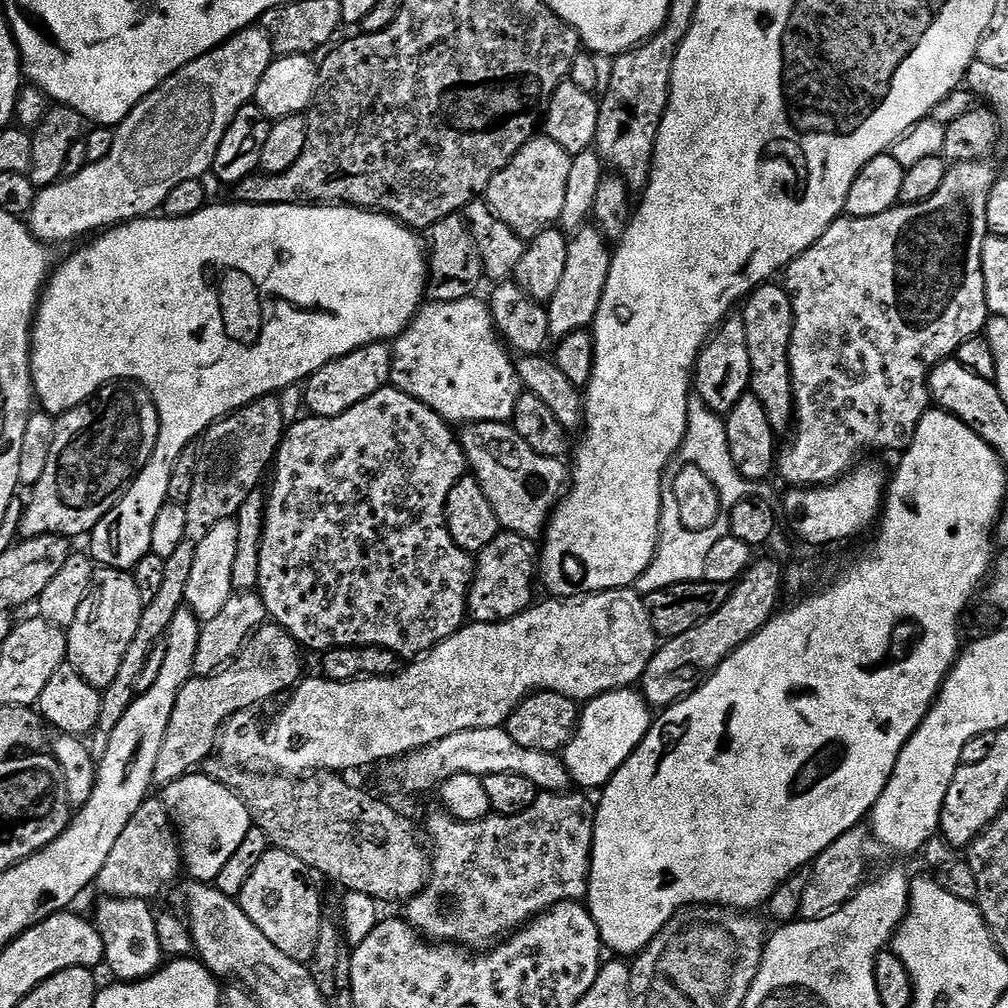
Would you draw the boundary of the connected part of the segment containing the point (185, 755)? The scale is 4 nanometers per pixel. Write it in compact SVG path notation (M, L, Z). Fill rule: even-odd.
M265 622L252 634L239 657L214 676L193 675L191 680L182 686L178 694L178 702L174 702L174 714L170 714L170 726L166 726L166 738L162 742L162 750L158 750L158 762L154 762L153 785L167 786L189 775L190 770L196 770L204 761L213 755L216 747L216 737L221 726L234 714L255 709L255 704L276 696L279 692L287 693L295 689L302 679L300 673L300 655L302 649L296 640L275 622Z

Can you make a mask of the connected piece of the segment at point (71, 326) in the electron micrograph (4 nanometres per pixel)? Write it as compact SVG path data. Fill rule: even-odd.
M231 202L232 204L216 204L206 206L198 214L187 216L186 218L141 218L139 220L129 220L122 224L117 224L115 228L101 231L95 237L93 244L88 244L85 248L77 250L73 256L68 256L64 261L55 265L54 271L48 277L48 283L44 286L44 291L40 298L40 303L36 305L36 314L32 322L32 391L35 399L38 401L39 407L47 412L53 418L59 418L65 412L69 412L72 408L77 408L83 404L89 396L96 395L99 388L103 388L105 384L113 382L135 382L141 384L150 395L153 402L156 403L158 410L158 418L160 419L160 433L158 434L158 442L154 446L154 450L150 454L150 458L144 463L136 475L136 481L126 490L126 494L120 501L113 506L109 512L102 518L102 522L98 522L98 526L92 529L90 539L92 539L92 549L90 555L97 565L105 568L122 568L131 570L135 564L142 562L144 556L149 555L152 551L152 539L154 538L154 518L158 518L158 510L162 510L164 504L169 503L168 491L170 490L170 474L172 467L178 462L178 458L182 453L189 451L199 441L211 424L216 424L225 416L236 412L242 406L246 406L250 402L254 402L263 396L276 396L286 386L294 386L301 382L307 381L308 377L313 376L318 370L322 370L322 366L326 366L330 362L334 362L338 358L342 358L346 354L350 354L354 350L358 350L362 346L370 346L371 344L379 344L381 342L395 341L397 336L401 336L408 329L408 323L415 318L416 313L422 307L422 301L426 296L428 286L428 258L426 255L425 245L422 243L415 231L404 227L399 220L395 220L392 216L385 216L382 212L373 212L367 208L350 208L347 206L309 206L307 204L279 204L278 206L258 206L257 204L241 204L239 202Z

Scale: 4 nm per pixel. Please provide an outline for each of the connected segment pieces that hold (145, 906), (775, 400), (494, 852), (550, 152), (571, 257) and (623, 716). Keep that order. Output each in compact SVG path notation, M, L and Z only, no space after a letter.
M104 898L101 901L96 908L94 923L100 929L106 968L116 975L113 977L120 982L135 982L160 971L162 953L156 929L157 913L151 908L153 905L146 900Z
M776 282L761 284L743 301L742 315L746 322L746 343L750 346L752 363L751 395L756 396L762 406L766 406L766 418L770 418L772 429L778 434L784 434L784 431L787 433L794 424L792 371L788 361L792 337L792 303L787 288Z
M569 790L566 792L540 792L536 800L522 814L513 816L498 816L489 814L482 820L469 820L467 822L456 819L447 811L439 810L428 820L428 832L432 835L430 843L430 871L428 883L416 897L407 901L406 919L421 937L432 942L441 944L455 944L465 950L488 950L501 943L509 934L521 929L530 920L548 912L555 904L567 904L569 902L580 902L589 895L590 877L592 875L592 843L594 842L594 822L598 818L598 808L592 804L580 790Z
M537 134L514 154L514 158L490 182L486 193L488 205L494 210L510 230L514 230L525 242L533 240L543 228L551 228L559 221L562 214L562 206L566 203L566 182L570 179L570 166L573 153L567 152L558 142L551 140L547 134Z
M585 226L571 233L566 254L566 271L555 292L546 302L550 318L550 337L559 338L574 330L591 329L596 322L598 306L606 290L606 278L610 274L613 249L610 242L594 226Z
M619 688L587 701L583 705L572 741L562 753L564 764L572 775L573 785L584 790L603 789L611 785L616 773L623 769L634 750L640 748L640 743L647 740L653 728L653 709L645 702L643 695L632 688Z

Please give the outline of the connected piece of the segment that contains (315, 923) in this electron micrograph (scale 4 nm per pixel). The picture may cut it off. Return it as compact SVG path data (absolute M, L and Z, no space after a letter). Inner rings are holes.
M269 847L268 852L262 854L262 862L254 866L254 874L246 878L246 886L242 886L238 897L246 918L250 918L250 922L254 922L254 926L258 926L258 930L262 930L262 934L266 934L266 938L270 938L270 942L274 942L274 946L282 950L282 954L303 964L308 964L314 958L314 949L318 946L318 930L326 919L324 904L320 901L320 888L315 879L317 877L312 868L306 866L302 858L294 858L294 854L281 848Z

